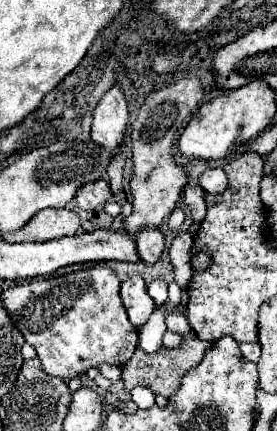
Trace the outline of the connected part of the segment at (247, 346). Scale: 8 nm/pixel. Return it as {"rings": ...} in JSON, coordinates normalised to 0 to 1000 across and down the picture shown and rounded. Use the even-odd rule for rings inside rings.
{"rings":[[[935,794],[863,796],[863,807],[881,831],[895,833],[906,840],[931,840],[942,824],[942,800]]]}

